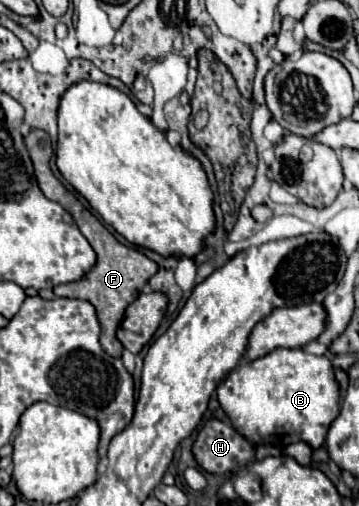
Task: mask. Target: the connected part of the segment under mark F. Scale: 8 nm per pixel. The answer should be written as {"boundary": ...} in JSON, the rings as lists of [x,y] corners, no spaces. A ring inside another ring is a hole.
{"boundary":[[[31,130],[29,136],[25,138],[25,144],[27,144],[27,150],[31,154],[31,160],[33,160],[33,166],[35,166],[35,176],[37,176],[37,182],[39,182],[39,188],[43,190],[43,194],[49,198],[49,200],[55,200],[59,202],[71,216],[73,220],[77,222],[81,234],[89,240],[89,244],[93,246],[93,250],[97,252],[97,264],[95,268],[91,268],[83,280],[77,280],[77,282],[71,282],[71,284],[61,284],[61,286],[55,286],[53,292],[57,296],[63,296],[63,298],[81,298],[81,300],[87,300],[95,306],[97,310],[97,318],[99,318],[99,324],[101,324],[101,346],[103,350],[113,356],[113,358],[119,358],[121,352],[123,352],[123,346],[121,342],[117,340],[115,336],[115,330],[119,326],[119,322],[123,320],[123,314],[125,314],[125,308],[139,296],[141,288],[147,284],[147,280],[155,274],[157,270],[157,264],[153,260],[149,260],[145,254],[141,254],[139,250],[135,248],[129,248],[121,242],[117,242],[117,238],[91,214],[83,208],[83,204],[53,176],[51,168],[49,168],[49,160],[51,160],[51,154],[53,154],[53,148],[51,148],[51,138],[47,132],[43,130]]]}

